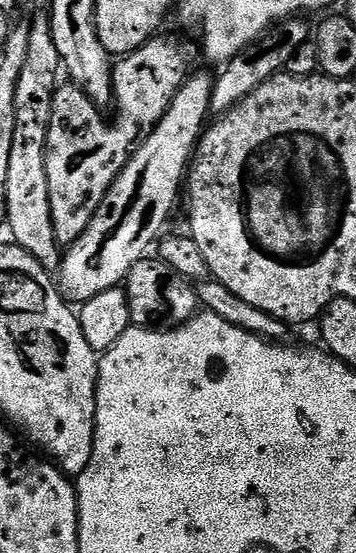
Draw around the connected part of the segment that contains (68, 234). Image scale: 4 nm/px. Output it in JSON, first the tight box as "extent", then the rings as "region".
{"extent":[46,38,188,246],"region":[[[150,38],[140,48],[131,50],[129,54],[119,57],[112,66],[114,96],[112,111],[114,119],[110,126],[102,119],[103,111],[94,105],[94,101],[73,84],[59,85],[54,91],[52,108],[50,109],[50,126],[46,129],[46,176],[48,178],[48,196],[52,204],[52,224],[56,232],[58,245],[70,246],[92,224],[92,216],[96,216],[96,208],[110,191],[110,185],[118,179],[118,174],[126,166],[131,154],[138,149],[144,135],[154,129],[154,125],[168,112],[178,89],[186,83],[188,69],[186,58],[178,51],[178,42],[174,38]]]}

